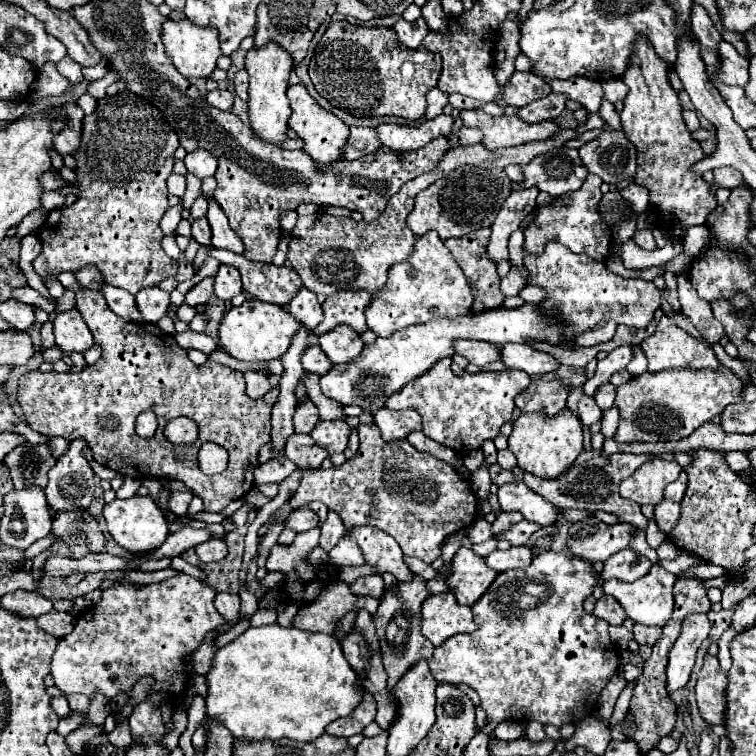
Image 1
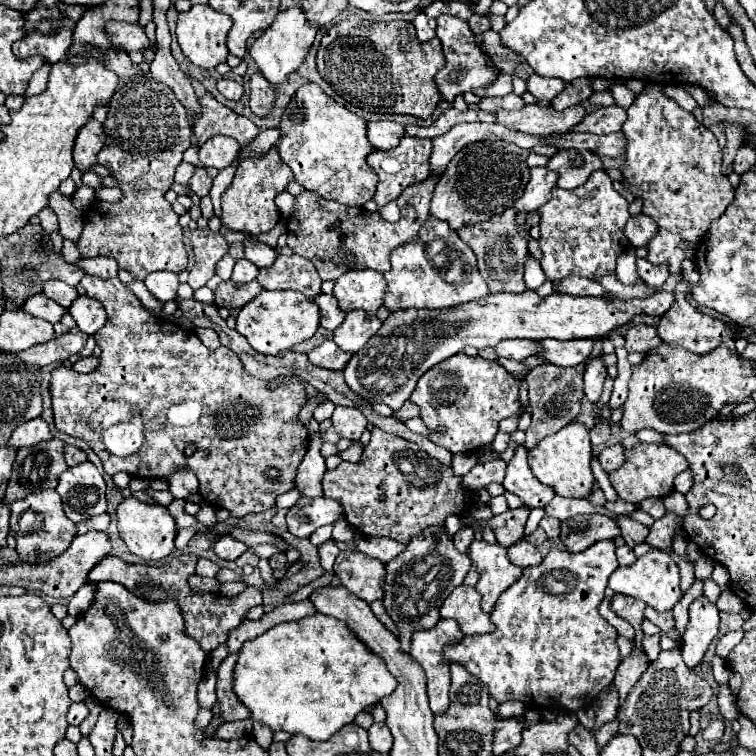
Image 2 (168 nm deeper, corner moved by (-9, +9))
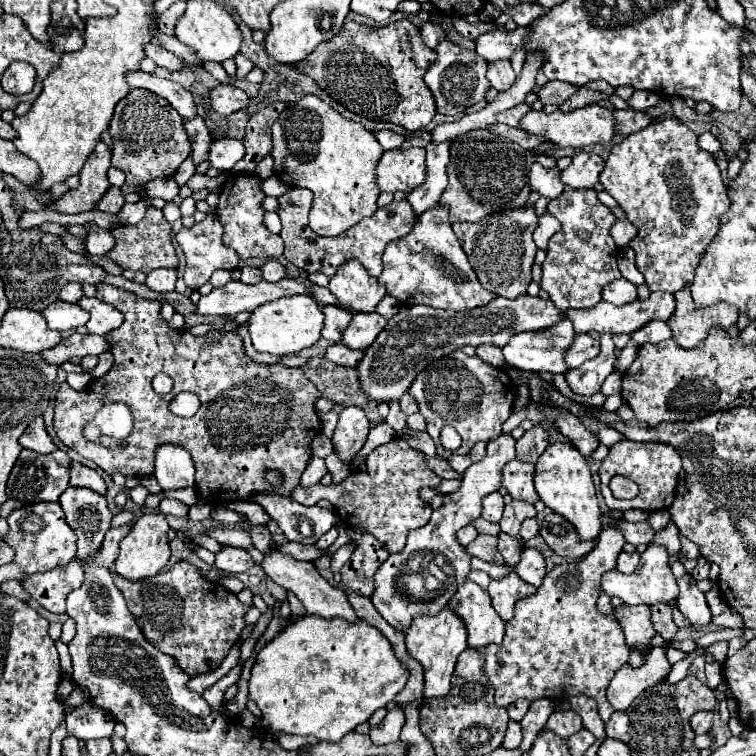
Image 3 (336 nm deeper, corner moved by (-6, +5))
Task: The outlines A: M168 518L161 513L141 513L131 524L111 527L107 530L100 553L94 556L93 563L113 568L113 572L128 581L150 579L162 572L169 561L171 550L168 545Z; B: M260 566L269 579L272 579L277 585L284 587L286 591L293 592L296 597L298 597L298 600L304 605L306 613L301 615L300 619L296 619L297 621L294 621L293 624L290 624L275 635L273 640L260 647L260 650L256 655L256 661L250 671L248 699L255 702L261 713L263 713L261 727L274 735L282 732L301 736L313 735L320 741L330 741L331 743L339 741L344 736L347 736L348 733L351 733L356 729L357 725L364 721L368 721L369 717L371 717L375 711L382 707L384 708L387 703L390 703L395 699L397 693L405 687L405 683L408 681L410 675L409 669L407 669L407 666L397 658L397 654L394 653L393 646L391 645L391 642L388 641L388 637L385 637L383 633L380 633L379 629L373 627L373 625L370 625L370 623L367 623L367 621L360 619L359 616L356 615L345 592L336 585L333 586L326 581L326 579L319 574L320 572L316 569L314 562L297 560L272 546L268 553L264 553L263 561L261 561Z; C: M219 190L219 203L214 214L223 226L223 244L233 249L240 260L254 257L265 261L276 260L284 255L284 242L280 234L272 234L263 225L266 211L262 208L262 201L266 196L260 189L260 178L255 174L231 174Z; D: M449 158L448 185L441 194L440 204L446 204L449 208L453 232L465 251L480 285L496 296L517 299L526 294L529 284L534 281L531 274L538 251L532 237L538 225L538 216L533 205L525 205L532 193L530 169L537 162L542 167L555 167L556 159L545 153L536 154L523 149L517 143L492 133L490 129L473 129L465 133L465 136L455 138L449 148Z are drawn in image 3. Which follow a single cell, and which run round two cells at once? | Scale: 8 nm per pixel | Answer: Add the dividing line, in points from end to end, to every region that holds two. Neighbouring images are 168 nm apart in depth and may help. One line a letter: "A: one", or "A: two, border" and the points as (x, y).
A: two, border (131, 523), (128, 532), (120, 540), (119, 550), (113, 561), (113, 567)
B: two, border (305, 613), (316, 614), (325, 618), (341, 616), (351, 621), (360, 619)
C: one
D: two, border (524, 205), (491, 212), (478, 220), (457, 220), (452, 223)

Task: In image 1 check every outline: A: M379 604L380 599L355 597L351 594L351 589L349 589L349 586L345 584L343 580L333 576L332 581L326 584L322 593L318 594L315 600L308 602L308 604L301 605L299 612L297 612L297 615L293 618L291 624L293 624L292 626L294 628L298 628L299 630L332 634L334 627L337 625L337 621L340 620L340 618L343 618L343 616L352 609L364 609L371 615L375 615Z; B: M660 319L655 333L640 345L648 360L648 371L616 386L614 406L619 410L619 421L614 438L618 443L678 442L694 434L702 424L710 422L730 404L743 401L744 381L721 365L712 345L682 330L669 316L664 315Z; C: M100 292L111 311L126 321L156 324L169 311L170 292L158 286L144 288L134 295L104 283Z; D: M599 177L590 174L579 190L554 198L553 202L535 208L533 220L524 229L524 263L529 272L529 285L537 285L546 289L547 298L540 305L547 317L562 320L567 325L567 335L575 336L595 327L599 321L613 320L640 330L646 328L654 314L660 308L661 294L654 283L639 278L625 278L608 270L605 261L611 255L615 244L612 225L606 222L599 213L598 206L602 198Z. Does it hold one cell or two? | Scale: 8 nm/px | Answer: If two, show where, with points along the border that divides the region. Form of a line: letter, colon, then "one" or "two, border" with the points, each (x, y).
A: one
B: two, border (720, 365), (714, 369), (711, 367), (670, 367), (654, 372), (647, 371)
C: two, border (135, 295), (136, 308), (144, 321)
D: two, border (524, 251), (538, 256), (549, 241), (557, 241), (574, 252), (603, 263)

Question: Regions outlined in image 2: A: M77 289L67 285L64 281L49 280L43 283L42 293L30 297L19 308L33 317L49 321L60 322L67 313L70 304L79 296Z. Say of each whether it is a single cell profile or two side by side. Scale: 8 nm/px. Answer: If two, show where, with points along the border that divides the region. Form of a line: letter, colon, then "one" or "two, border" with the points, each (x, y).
A: two, border (41, 293), (54, 300), (67, 309)

